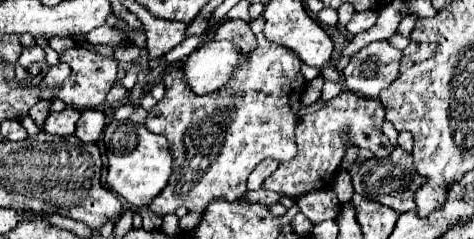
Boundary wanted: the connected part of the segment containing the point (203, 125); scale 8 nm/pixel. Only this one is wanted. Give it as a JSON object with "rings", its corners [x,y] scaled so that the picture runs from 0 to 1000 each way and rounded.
{"rings":[[[527,92],[540,142],[540,209],[511,226],[511,268],[494,285],[494,318],[477,368],[460,368],[443,402],[409,402],[397,377],[384,293],[359,285],[342,343],[350,402],[308,485],[304,527],[354,577],[363,644],[359,770],[321,837],[316,879],[333,904],[363,895],[376,862],[401,887],[435,887],[443,837],[502,837],[519,803],[519,753],[540,686],[557,661],[586,678],[624,653],[620,536],[646,335],[633,301],[633,243],[586,184],[557,159],[557,100]]]}

